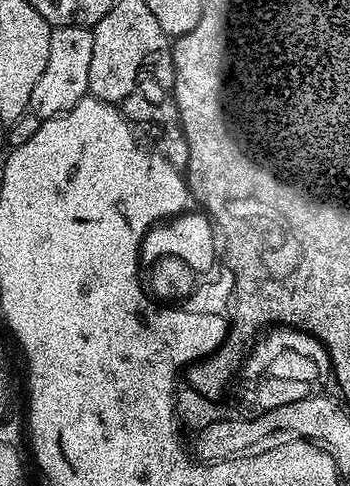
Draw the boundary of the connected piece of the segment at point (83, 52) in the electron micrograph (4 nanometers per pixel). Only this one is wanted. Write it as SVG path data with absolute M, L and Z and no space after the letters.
M65 25L52 30L49 37L49 61L45 65L45 73L37 77L37 85L33 85L33 97L29 108L30 114L36 115L40 121L52 119L77 105L77 101L88 98L89 65L93 58L93 30L81 25Z

